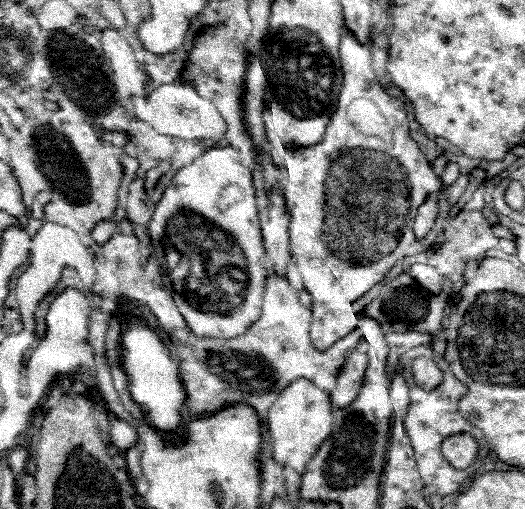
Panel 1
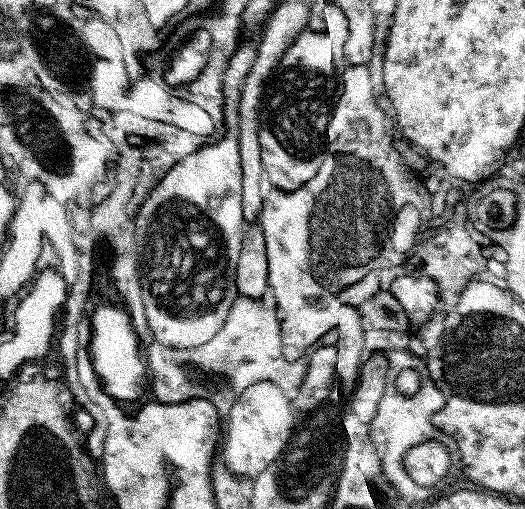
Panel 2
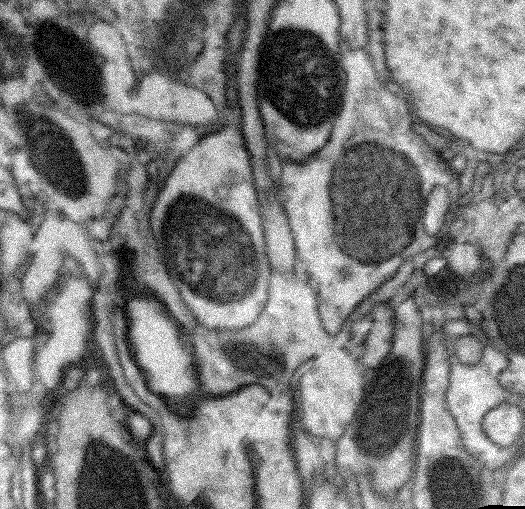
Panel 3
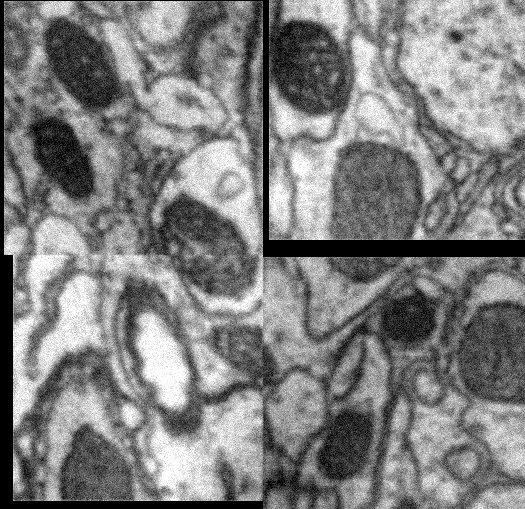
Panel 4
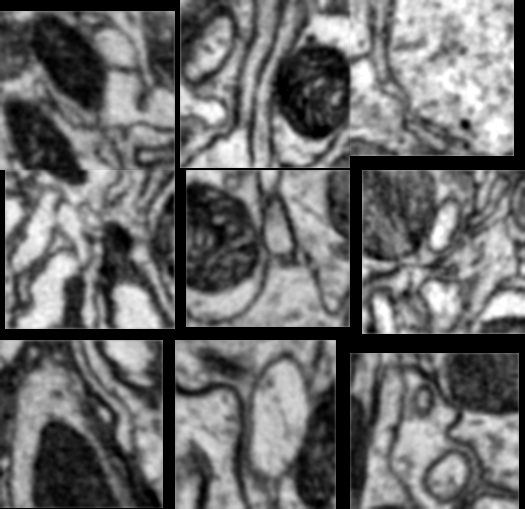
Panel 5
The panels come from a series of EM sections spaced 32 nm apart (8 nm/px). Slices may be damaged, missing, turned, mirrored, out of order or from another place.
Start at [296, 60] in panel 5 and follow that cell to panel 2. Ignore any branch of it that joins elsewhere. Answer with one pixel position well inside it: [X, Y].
[303, 115]

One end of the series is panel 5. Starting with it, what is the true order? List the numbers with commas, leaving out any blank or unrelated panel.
5, 2, 3, 1, 4

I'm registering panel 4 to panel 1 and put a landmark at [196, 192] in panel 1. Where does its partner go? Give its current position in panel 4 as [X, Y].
[196, 182]

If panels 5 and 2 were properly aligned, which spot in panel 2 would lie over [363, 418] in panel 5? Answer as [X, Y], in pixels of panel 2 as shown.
[343, 387]

